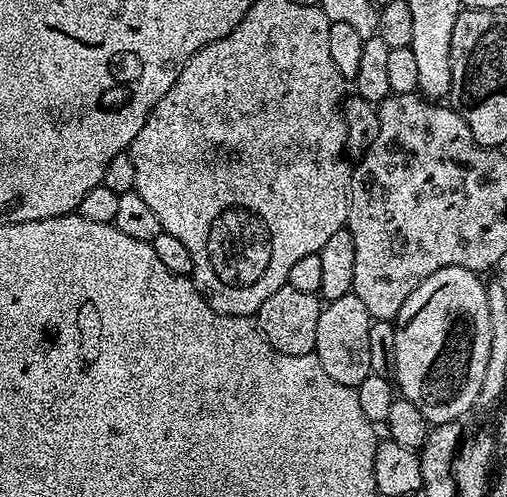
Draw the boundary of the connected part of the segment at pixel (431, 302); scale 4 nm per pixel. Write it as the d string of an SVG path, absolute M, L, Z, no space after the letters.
M446 267L437 273L433 273L433 277L429 277L417 289L413 289L413 293L409 293L409 301L405 301L405 305L401 305L401 313L393 320L396 333L396 353L397 365L394 382L397 384L397 391L400 396L409 401L413 401L413 405L417 405L417 409L421 409L421 413L426 417L428 424L438 425L441 423L454 423L462 420L462 415L479 403L479 394L483 388L485 381L485 369L489 366L489 345L491 344L491 326L489 325L489 301L487 300L487 288L484 280L476 272L465 269L464 267Z

